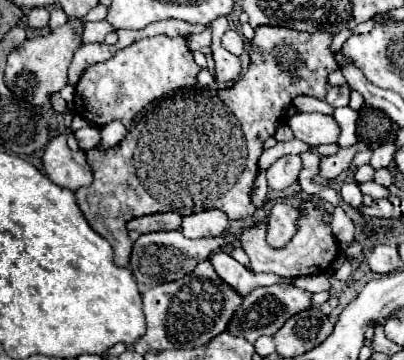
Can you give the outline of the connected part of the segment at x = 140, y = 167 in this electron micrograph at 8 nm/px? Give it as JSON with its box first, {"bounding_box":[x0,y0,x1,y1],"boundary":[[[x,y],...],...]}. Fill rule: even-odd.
{"bounding_box":[75,25,339,267],"boundary":[[[261,25],[255,29],[255,37],[251,41],[249,57],[251,65],[245,75],[241,75],[233,87],[229,89],[189,89],[177,93],[173,97],[163,99],[155,111],[147,113],[135,127],[129,131],[125,139],[117,145],[117,149],[87,151],[87,159],[93,167],[93,183],[89,187],[81,187],[75,191],[77,205],[89,221],[91,229],[107,239],[113,247],[113,257],[119,267],[129,267],[131,245],[127,237],[125,223],[133,217],[177,211],[183,217],[203,209],[221,209],[227,213],[231,221],[251,217],[257,207],[253,205],[251,191],[255,177],[259,173],[259,155],[263,153],[263,141],[273,137],[277,127],[285,123],[285,111],[293,103],[297,95],[317,95],[317,99],[325,99],[331,89],[327,77],[339,69],[335,61],[335,53],[331,51],[333,33],[305,33],[295,31],[291,27],[271,27]]]}

